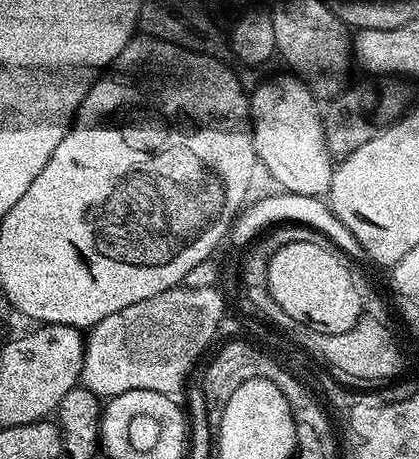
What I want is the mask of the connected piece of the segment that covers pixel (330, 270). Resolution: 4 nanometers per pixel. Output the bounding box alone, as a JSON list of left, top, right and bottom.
[267,243,363,333]

